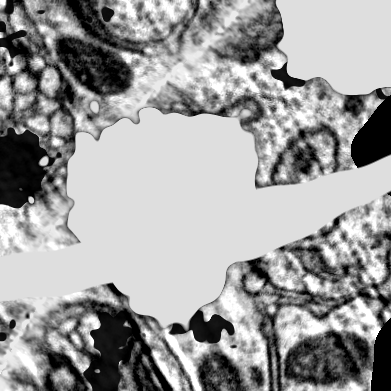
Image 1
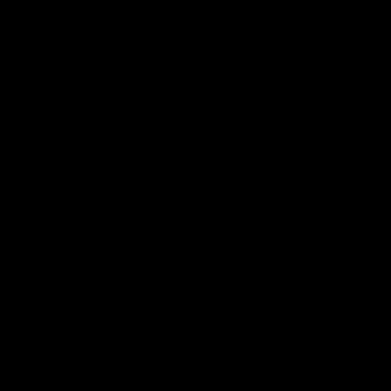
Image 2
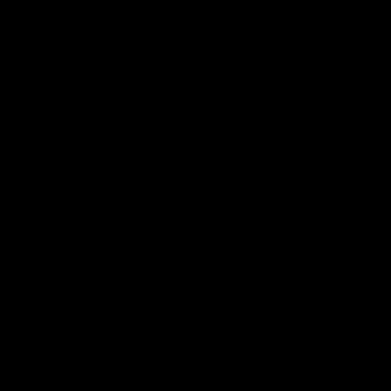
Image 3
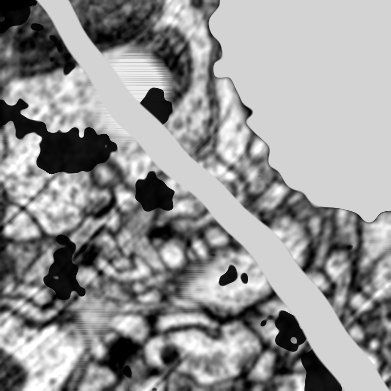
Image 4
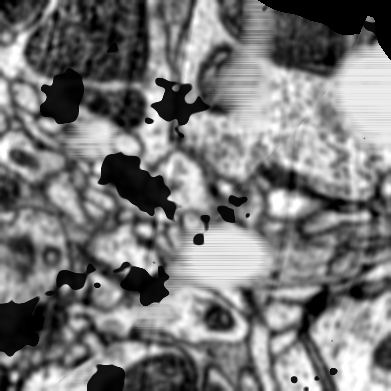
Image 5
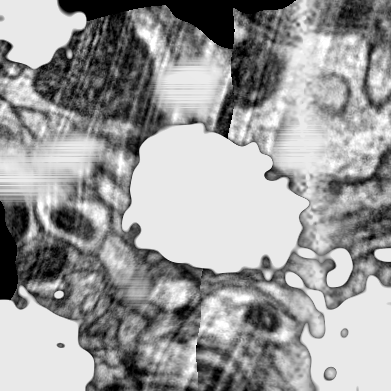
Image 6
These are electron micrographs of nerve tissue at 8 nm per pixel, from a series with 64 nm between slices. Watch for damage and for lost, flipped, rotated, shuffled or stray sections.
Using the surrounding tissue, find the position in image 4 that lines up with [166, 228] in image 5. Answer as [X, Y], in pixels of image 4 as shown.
[183, 253]

